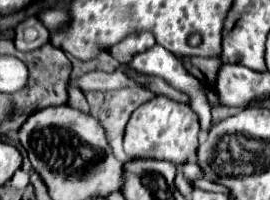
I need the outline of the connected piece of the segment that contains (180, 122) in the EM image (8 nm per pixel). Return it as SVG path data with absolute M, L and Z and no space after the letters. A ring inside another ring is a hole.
M157 95L149 103L143 103L129 119L125 129L125 153L129 161L135 159L159 159L159 161L171 161L177 167L185 165L191 155L197 153L199 147L199 119L191 111L189 105L177 103L169 97Z

